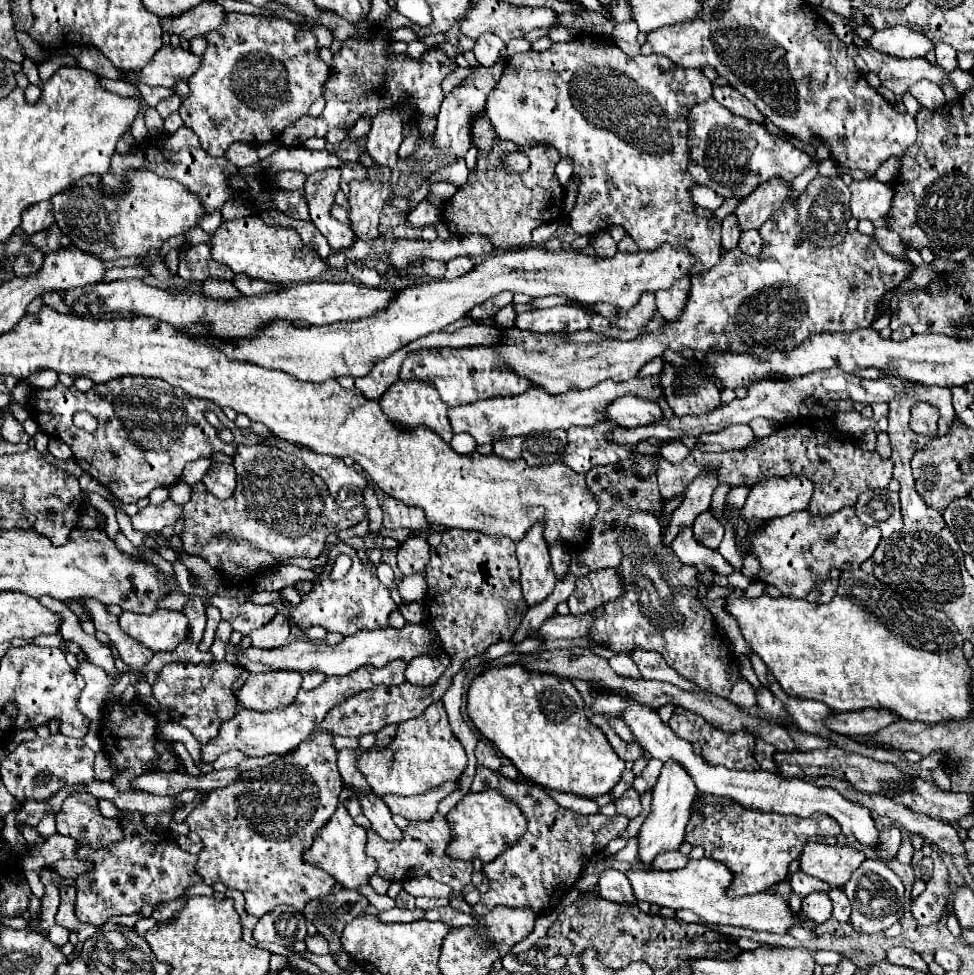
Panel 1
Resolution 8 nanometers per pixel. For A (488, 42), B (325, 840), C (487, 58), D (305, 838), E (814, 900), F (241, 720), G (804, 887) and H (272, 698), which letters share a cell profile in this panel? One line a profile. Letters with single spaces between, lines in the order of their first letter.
A C
B
D
E
F
G
H

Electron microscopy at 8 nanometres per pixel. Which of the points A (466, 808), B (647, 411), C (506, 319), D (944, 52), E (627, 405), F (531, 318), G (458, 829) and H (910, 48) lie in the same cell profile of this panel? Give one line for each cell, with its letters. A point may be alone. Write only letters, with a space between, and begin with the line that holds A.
A G
B E
C
D
F
H

